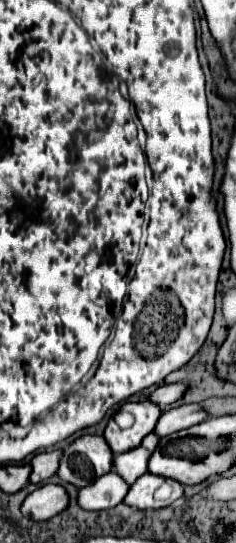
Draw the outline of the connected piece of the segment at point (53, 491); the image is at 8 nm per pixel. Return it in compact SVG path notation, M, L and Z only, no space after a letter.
M43 485L35 489L23 503L21 511L33 521L47 521L59 515L69 505L69 495L61 485Z

